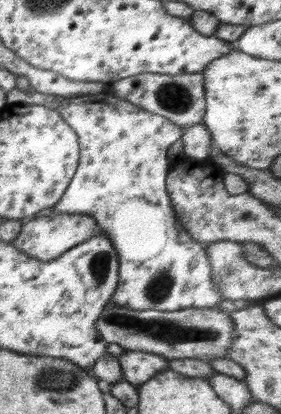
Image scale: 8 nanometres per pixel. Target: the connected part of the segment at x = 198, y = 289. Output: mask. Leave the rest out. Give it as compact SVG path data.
M100 94L63 96L66 102L61 104L59 107L53 107L55 110L58 110L60 117L62 117L64 121L67 121L68 125L77 133L80 153L78 167L76 168L74 177L70 180L69 186L62 194L62 197L58 200L58 203L55 206L52 206L52 209L54 209L56 213L84 213L92 216L96 220L101 231L105 233L105 235L108 236L108 239L113 243L117 255L119 256L119 280L118 285L116 286L116 291L111 297L111 303L113 305L118 307L126 306L136 311L158 310L163 312L173 312L190 307L219 309L218 305L225 299L225 297L217 290L217 285L213 282L212 268L208 256L204 253L206 245L199 241L194 241L192 237L188 235L184 226L178 221L173 207L171 206L170 196L168 195L165 184L166 176L171 166L168 157L168 149L170 149L172 143L182 137L184 130L181 125L172 123L164 117L138 108L138 106L134 106L132 103L124 99L114 97L111 101L106 103L102 97L103 96Z

